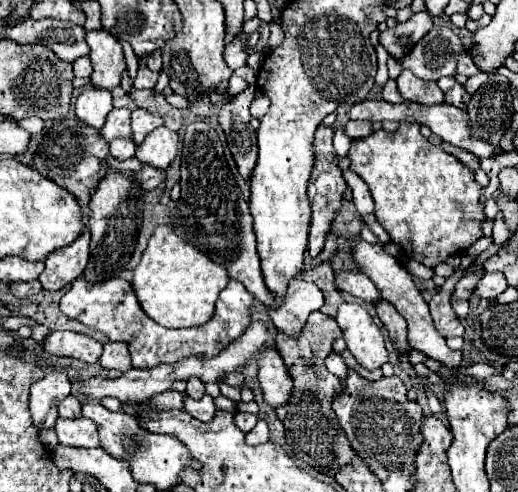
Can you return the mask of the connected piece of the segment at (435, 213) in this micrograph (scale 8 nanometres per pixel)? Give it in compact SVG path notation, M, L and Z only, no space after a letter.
M401 122L397 132L373 132L367 138L359 138L351 142L349 160L355 174L359 174L375 202L377 222L389 232L391 240L403 248L409 260L417 260L429 268L447 260L453 254L465 252L481 234L481 222L485 220L483 208L477 206L481 186L473 180L473 172L467 170L455 156L447 154L441 146L431 144L415 122Z

